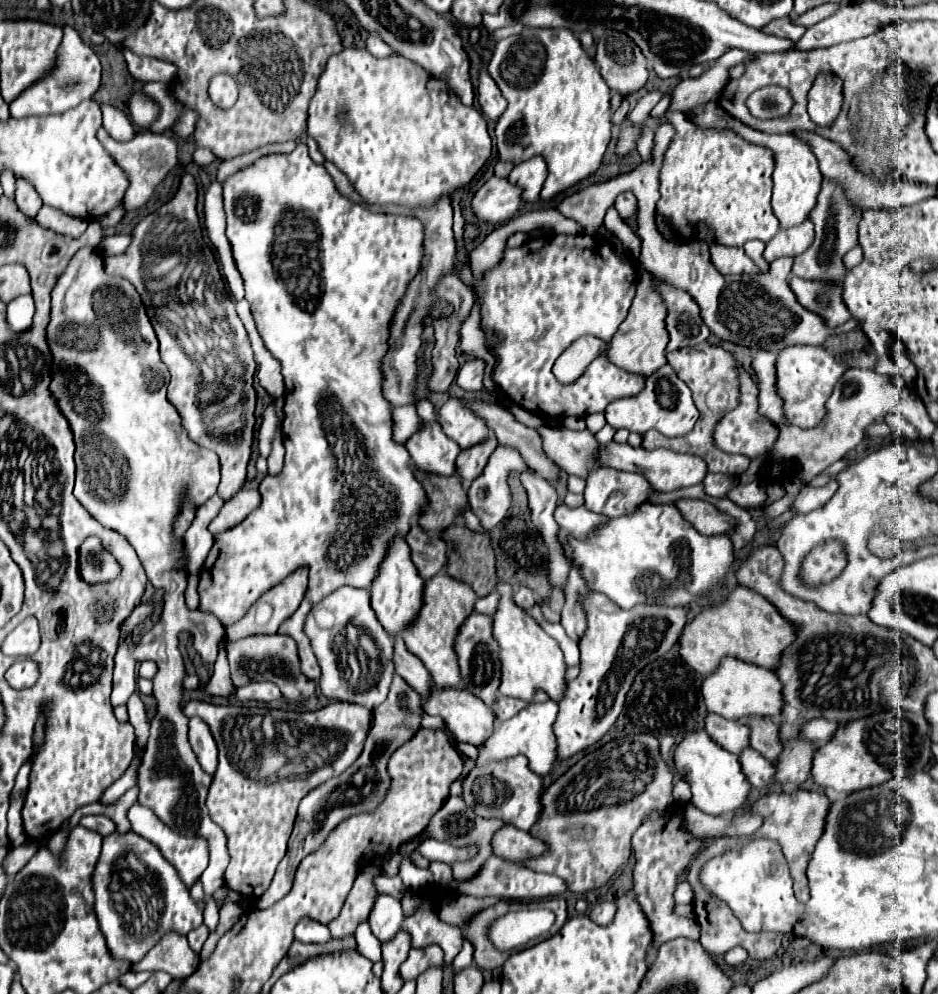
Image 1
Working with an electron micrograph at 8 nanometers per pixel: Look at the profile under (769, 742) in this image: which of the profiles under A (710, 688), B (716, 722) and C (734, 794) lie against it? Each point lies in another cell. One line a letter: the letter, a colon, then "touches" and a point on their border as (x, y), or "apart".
A: touches (761, 716)
B: touches (749, 734)
C: apart

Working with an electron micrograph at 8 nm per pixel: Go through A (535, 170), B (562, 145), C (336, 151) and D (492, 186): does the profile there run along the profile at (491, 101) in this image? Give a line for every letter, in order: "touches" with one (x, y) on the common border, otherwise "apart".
A: apart
B: touches (500, 92)
C: touches (483, 116)
D: apart

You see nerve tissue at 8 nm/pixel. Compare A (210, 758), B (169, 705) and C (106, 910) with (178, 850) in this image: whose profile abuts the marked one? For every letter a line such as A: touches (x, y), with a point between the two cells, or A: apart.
A: apart
B: touches (178, 833)
C: touches (162, 856)

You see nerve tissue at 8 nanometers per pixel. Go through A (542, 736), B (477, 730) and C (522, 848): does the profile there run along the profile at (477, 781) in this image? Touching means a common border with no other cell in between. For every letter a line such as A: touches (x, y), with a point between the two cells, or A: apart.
A: touches (512, 757)
B: apart
C: touches (517, 828)

